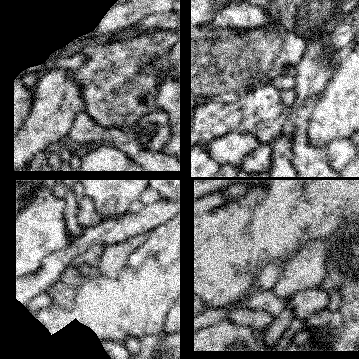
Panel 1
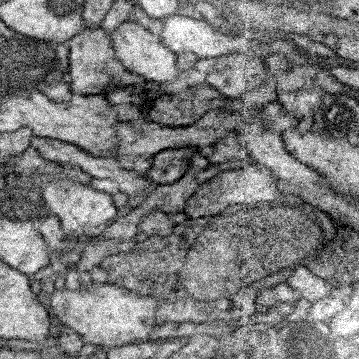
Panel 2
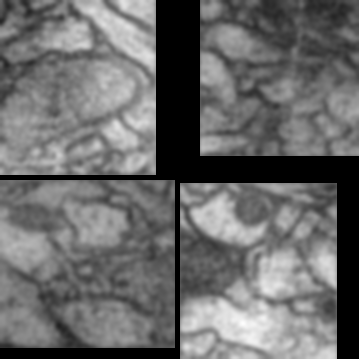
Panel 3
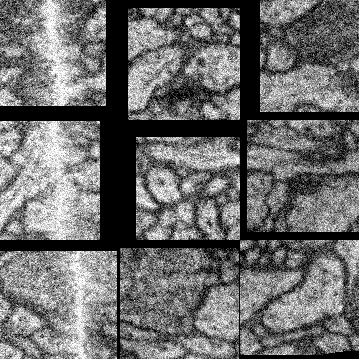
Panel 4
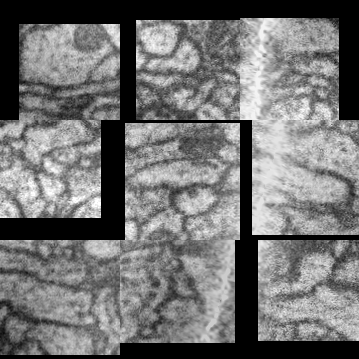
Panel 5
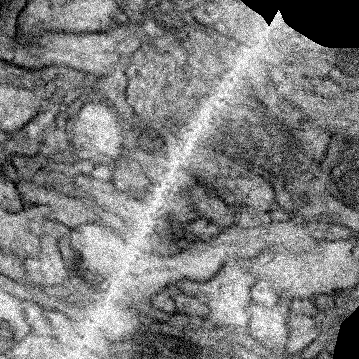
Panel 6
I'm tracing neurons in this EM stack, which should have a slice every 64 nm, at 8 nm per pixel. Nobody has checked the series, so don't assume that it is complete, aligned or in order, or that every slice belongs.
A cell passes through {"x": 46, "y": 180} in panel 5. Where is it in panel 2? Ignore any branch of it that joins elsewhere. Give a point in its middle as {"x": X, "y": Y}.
{"x": 55, "y": 238}

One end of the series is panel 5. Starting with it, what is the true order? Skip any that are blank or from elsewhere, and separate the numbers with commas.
5, 6, 1, 4, 3, 2

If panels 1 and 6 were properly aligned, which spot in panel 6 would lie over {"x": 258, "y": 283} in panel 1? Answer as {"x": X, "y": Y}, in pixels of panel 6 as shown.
{"x": 73, "y": 311}

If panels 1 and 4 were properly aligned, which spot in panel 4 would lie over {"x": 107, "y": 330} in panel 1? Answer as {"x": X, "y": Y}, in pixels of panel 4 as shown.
{"x": 358, "y": 81}

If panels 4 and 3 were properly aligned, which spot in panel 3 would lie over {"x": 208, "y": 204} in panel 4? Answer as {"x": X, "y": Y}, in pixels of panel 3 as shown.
{"x": 138, "y": 209}

